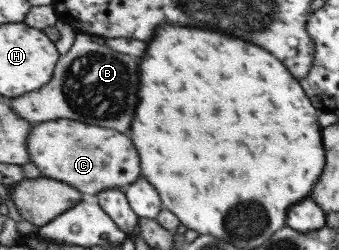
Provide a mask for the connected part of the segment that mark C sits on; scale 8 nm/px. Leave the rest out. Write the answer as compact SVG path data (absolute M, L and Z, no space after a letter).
M70 120L36 124L26 136L26 150L30 163L38 168L42 177L63 182L81 195L96 196L102 190L123 190L141 176L130 138L110 128Z

